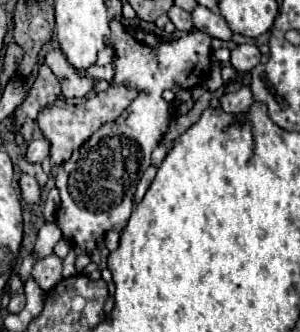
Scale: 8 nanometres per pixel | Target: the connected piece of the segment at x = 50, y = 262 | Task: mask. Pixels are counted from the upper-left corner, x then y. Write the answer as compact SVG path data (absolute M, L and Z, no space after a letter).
M49 255L45 259L39 259L33 265L33 273L31 277L39 283L39 287L43 291L53 289L63 277L61 277L61 259L57 255Z

